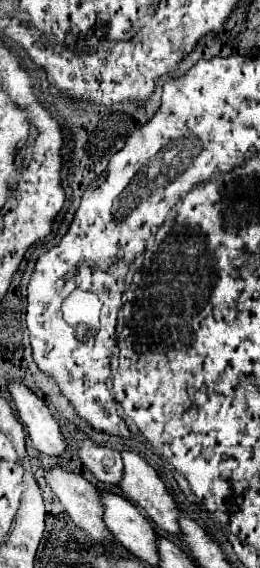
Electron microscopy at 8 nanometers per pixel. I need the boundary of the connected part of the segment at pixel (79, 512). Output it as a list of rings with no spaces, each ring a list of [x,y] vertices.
[[[52,465],[46,473],[46,483],[60,499],[70,519],[94,541],[106,543],[112,539],[102,521],[102,505],[96,487],[90,485],[80,473],[66,469],[64,465]]]

